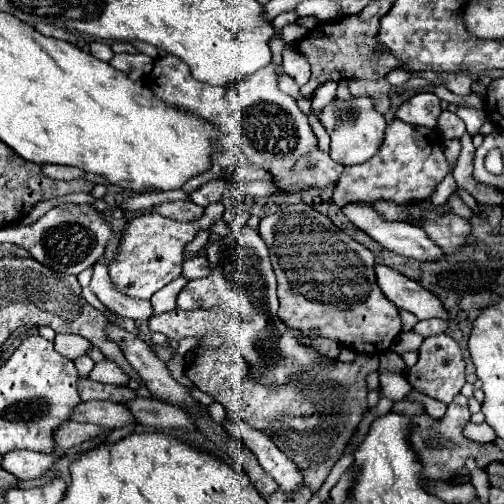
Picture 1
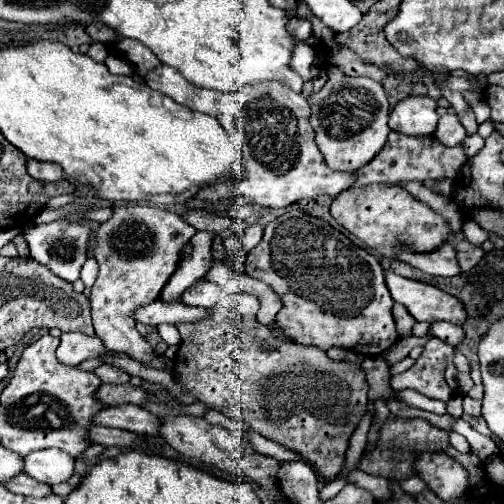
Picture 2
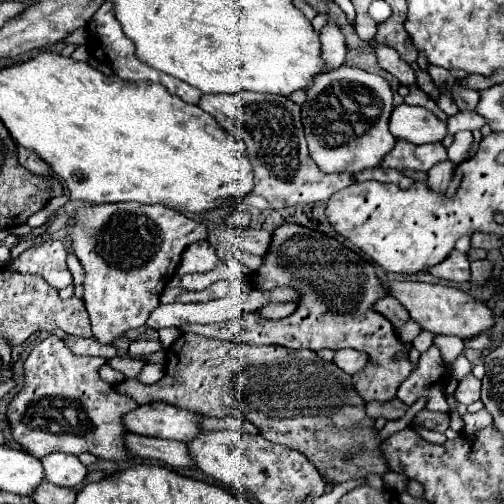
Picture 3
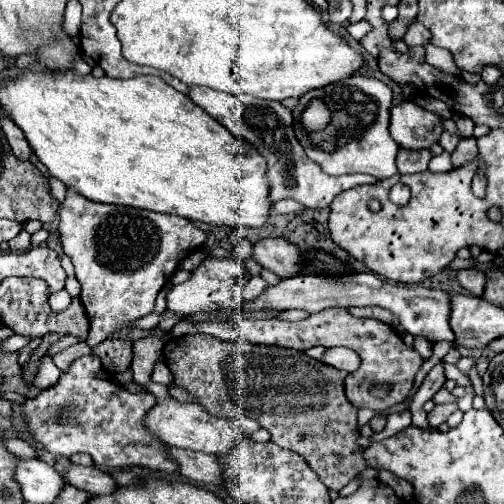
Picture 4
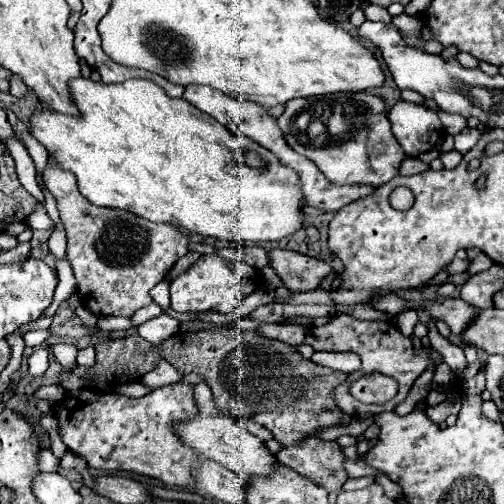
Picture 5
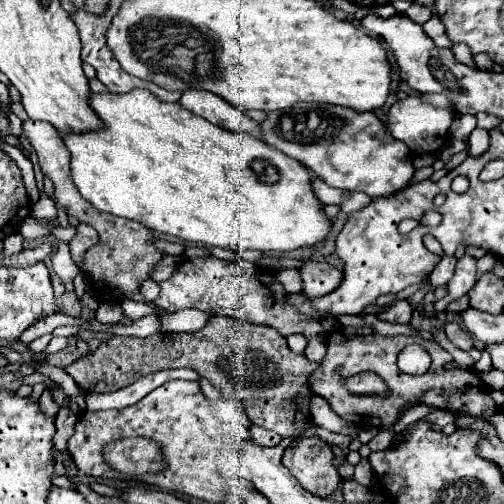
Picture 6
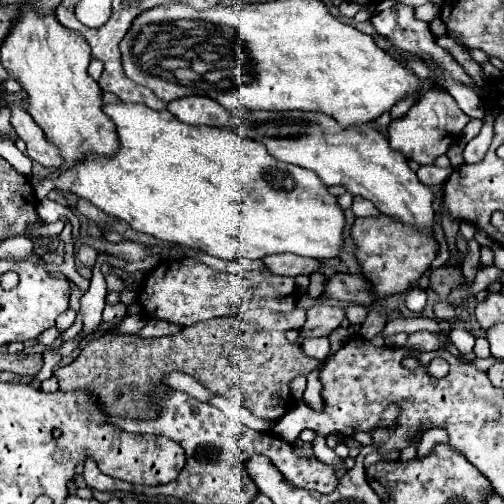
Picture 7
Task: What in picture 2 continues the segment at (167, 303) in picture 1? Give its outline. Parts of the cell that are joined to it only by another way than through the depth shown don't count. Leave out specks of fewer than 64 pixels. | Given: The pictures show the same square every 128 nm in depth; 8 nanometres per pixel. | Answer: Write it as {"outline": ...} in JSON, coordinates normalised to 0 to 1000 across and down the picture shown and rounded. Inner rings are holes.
{"outline":[[[393,458],[389,468],[377,476],[385,484],[385,500],[373,516],[361,516],[353,536],[341,544],[341,552],[333,556],[333,563],[325,567],[317,595],[325,599],[353,599],[361,591],[361,579],[369,571],[377,571],[385,560],[393,560],[397,552],[405,552],[405,544],[417,532],[417,488],[425,464],[411,458]]]}

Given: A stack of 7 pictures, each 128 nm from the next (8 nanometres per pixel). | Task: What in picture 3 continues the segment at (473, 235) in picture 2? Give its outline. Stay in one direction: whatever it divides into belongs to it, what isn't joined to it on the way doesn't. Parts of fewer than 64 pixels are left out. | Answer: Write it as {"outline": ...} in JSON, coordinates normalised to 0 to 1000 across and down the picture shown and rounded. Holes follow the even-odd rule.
{"outline":[[[897,496],[893,508],[885,508],[885,516],[849,532],[849,540],[865,552],[881,552],[881,556],[897,556],[897,560],[925,560],[925,556],[933,556],[929,524],[933,524],[929,500],[921,504],[921,500]]]}

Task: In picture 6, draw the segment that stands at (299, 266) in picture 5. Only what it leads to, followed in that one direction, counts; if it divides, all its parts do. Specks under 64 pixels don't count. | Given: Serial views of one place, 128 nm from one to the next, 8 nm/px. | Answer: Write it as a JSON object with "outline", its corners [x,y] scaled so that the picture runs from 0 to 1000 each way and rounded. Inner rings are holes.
{"outline":[[[623,516],[599,520],[591,544],[599,552],[599,579],[611,591],[631,591],[659,579],[659,571],[675,563],[675,548],[679,548],[679,540],[667,536],[663,528],[647,520],[623,520]]]}

